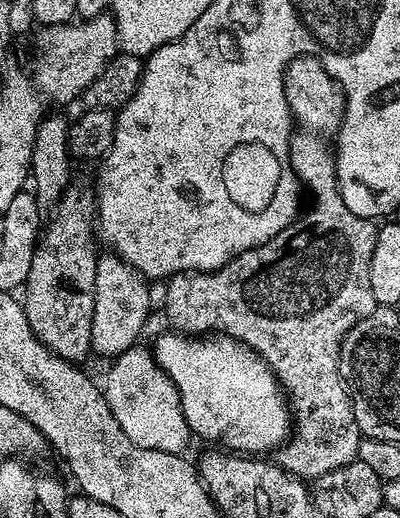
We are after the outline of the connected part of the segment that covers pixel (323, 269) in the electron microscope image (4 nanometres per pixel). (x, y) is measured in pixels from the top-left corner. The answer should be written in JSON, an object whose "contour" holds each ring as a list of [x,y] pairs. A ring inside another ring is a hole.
{"contour":[[[302,57],[285,66],[283,90],[295,128],[289,136],[289,165],[292,174],[296,178],[298,175],[314,195],[309,212],[298,219],[296,216],[278,235],[271,237],[271,241],[239,253],[239,257],[227,261],[227,265],[219,269],[173,276],[164,284],[165,319],[174,332],[182,335],[209,337],[216,333],[228,339],[240,339],[272,369],[289,404],[292,431],[288,442],[276,452],[276,462],[290,475],[312,481],[323,473],[354,462],[363,438],[355,421],[352,394],[346,380],[341,380],[341,343],[355,324],[379,306],[375,293],[371,293],[371,253],[375,253],[378,224],[347,209],[332,170],[317,171],[317,151],[334,150],[345,116],[345,95],[341,86],[318,59]]]}

